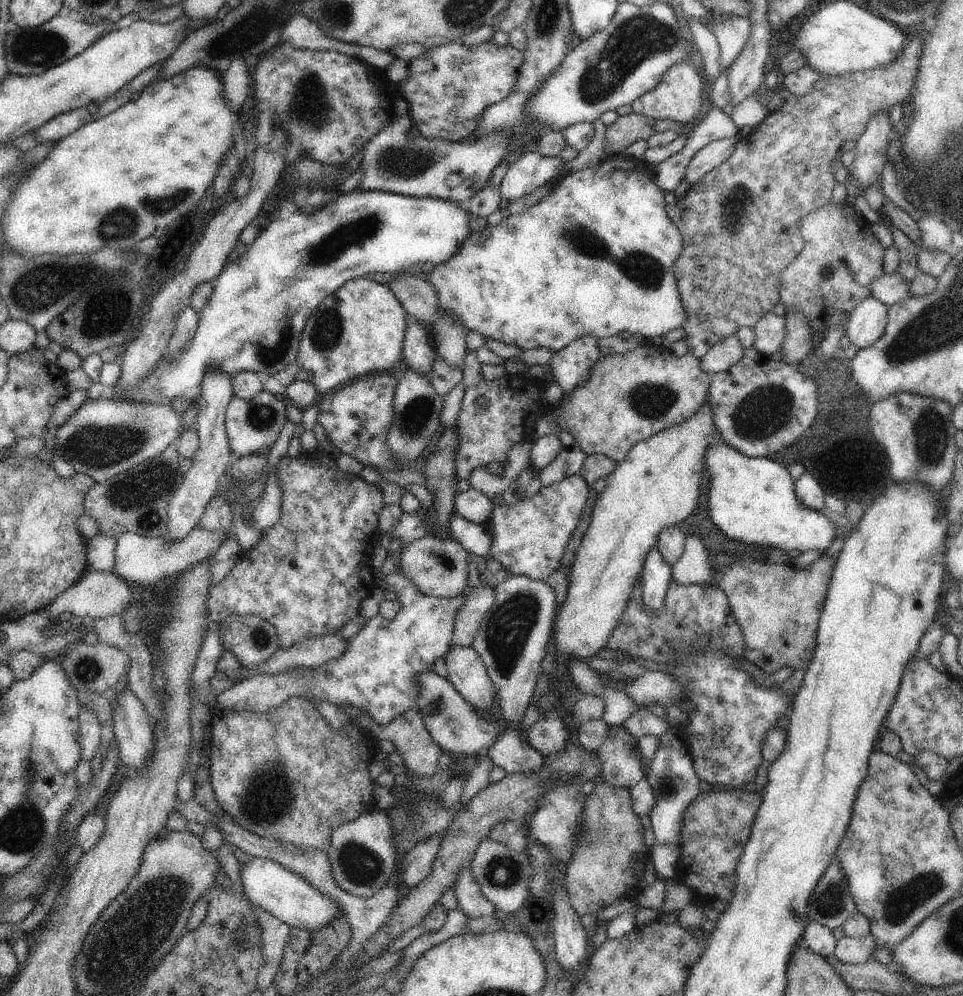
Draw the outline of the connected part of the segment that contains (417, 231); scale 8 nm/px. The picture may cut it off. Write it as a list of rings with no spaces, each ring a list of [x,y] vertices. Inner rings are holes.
[[[358,187],[340,195],[314,214],[291,211],[284,216],[276,216],[266,230],[246,246],[246,253],[236,260],[236,264],[226,264],[216,276],[213,293],[197,313],[198,328],[188,350],[178,352],[172,358],[168,352],[162,354],[156,368],[134,384],[132,390],[128,388],[126,392],[116,394],[116,390],[112,389],[108,391],[108,397],[128,406],[169,405],[174,398],[197,405],[202,394],[200,384],[208,366],[220,366],[231,377],[238,372],[254,372],[264,378],[280,374],[297,360],[302,330],[308,318],[330,294],[346,282],[369,274],[398,273],[419,262],[446,264],[471,240],[470,218],[472,214],[467,202],[403,196],[392,190],[365,191]]]

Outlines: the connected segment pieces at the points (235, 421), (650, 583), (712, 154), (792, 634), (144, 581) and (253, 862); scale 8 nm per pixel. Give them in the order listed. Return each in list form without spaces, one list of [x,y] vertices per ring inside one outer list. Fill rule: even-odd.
[[[262,391],[252,400],[245,401],[244,398],[233,395],[225,413],[225,432],[230,450],[242,457],[253,454],[268,454],[287,421],[288,414],[283,405],[282,397]]]
[[[657,548],[650,550],[650,554],[646,556],[642,578],[644,578],[642,592],[644,604],[650,610],[662,612],[662,608],[666,606],[666,594],[668,594],[668,586],[670,586],[673,575],[671,566],[664,562]]]
[[[735,135],[732,138],[722,138],[710,142],[702,150],[698,150],[689,163],[689,167],[686,168],[685,181],[690,185],[696,184],[704,174],[708,174],[708,172],[726,162],[732,156],[732,152],[736,150],[738,143],[739,138]]]
[[[823,553],[820,558],[804,569],[794,568],[791,562],[776,565],[756,562],[753,558],[732,566],[732,572],[728,574],[728,582],[721,585],[726,587],[724,590],[726,590],[730,608],[744,634],[746,660],[769,675],[778,672],[785,666],[792,666],[795,670],[808,668],[812,654],[814,654],[814,646],[816,646],[816,624],[818,624],[820,612],[824,606],[824,598],[828,592],[828,584],[830,584],[836,560],[838,558],[830,558]]]
[[[222,524],[221,528],[214,531],[198,530],[195,527],[180,542],[168,542],[164,537],[148,537],[125,531],[116,538],[112,572],[124,582],[138,583],[142,591],[154,589],[170,576],[196,566],[202,560],[212,559],[222,544],[228,543],[231,529],[233,528],[227,524]]]
[[[241,853],[240,860],[240,878],[249,902],[264,908],[280,922],[312,932],[320,930],[322,926],[330,926],[332,921],[338,922],[338,918],[342,916],[346,917],[344,910],[326,894],[320,894],[320,890],[316,890],[314,884],[306,882],[304,878],[293,874],[278,862],[265,857],[248,856],[245,853]]]

